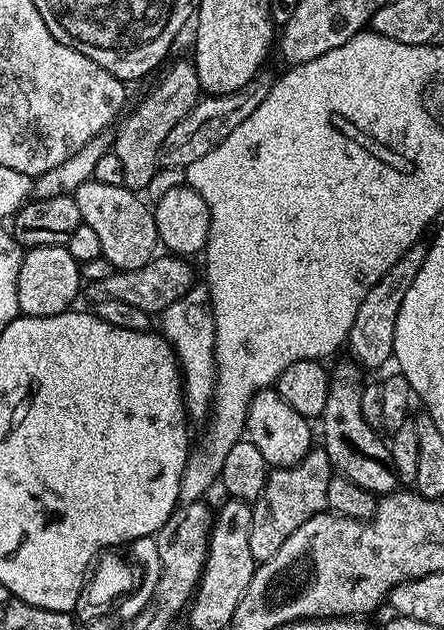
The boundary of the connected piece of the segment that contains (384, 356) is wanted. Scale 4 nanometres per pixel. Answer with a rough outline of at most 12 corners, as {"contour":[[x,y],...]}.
{"contour":[[424,244],[412,245],[367,291],[347,350],[362,370],[392,358],[395,319]]}

